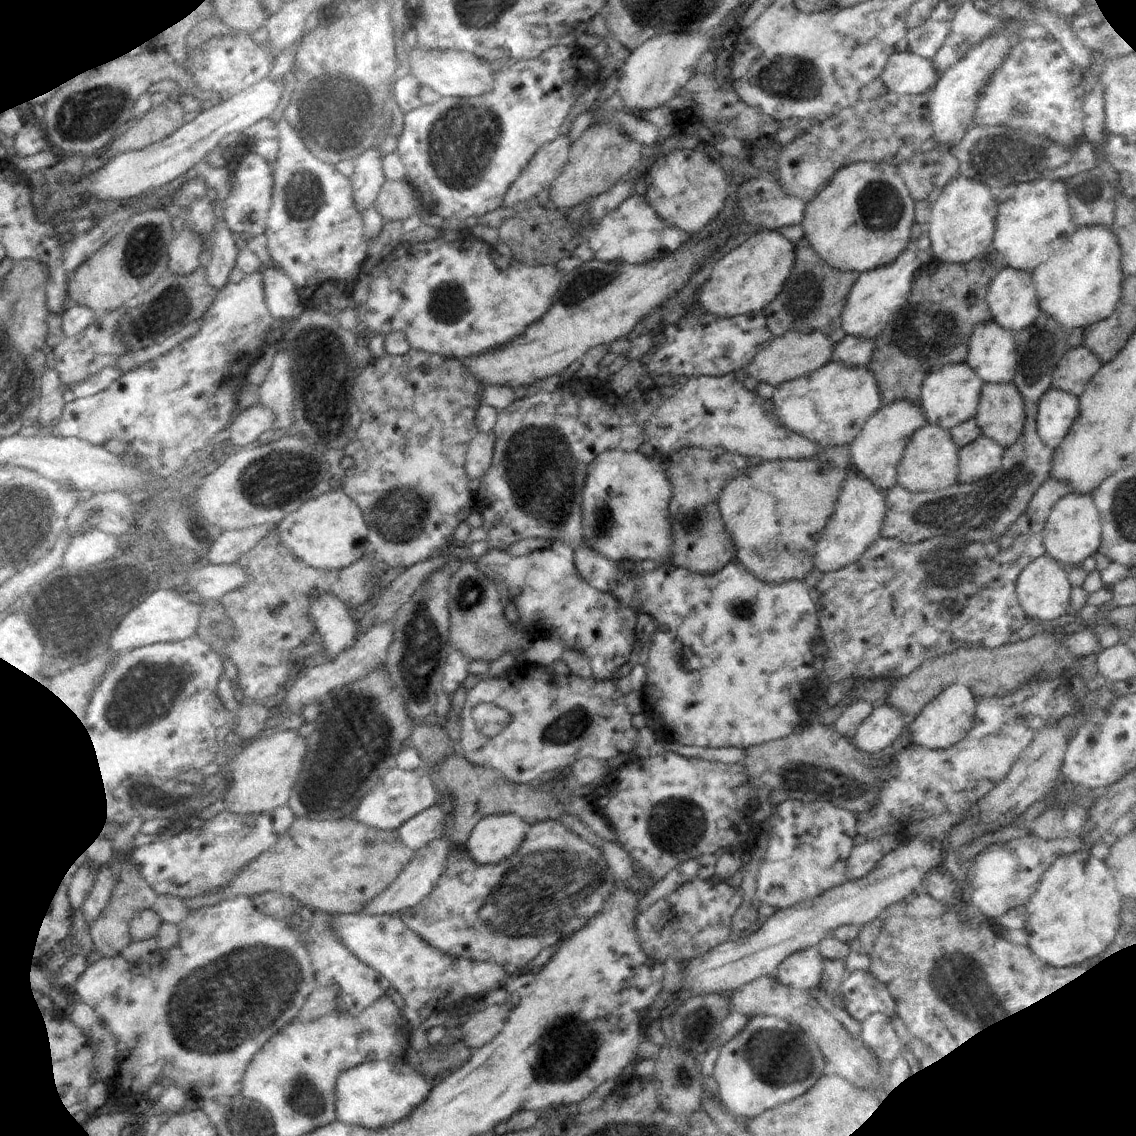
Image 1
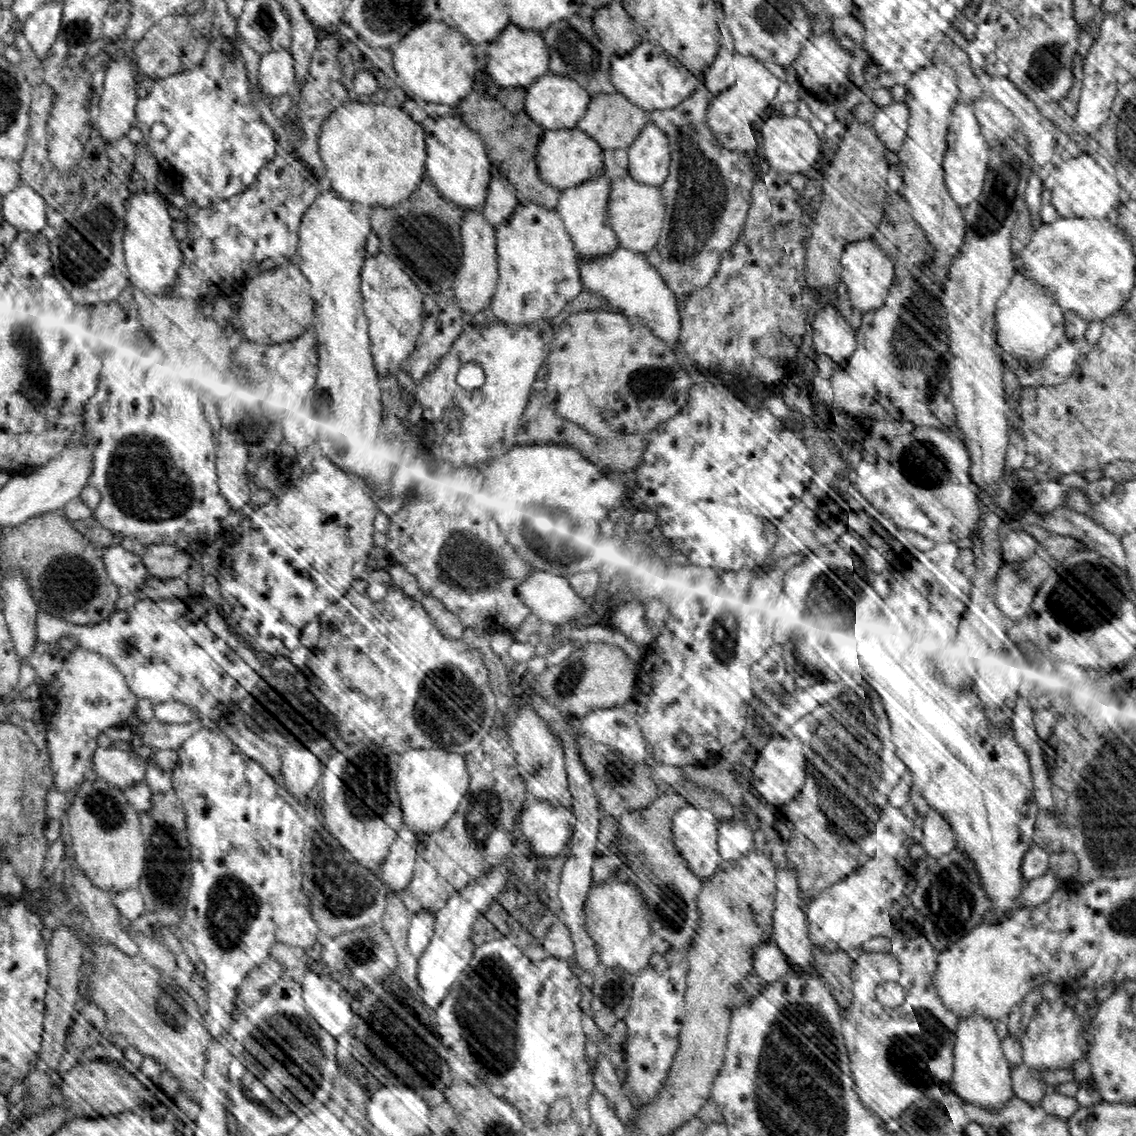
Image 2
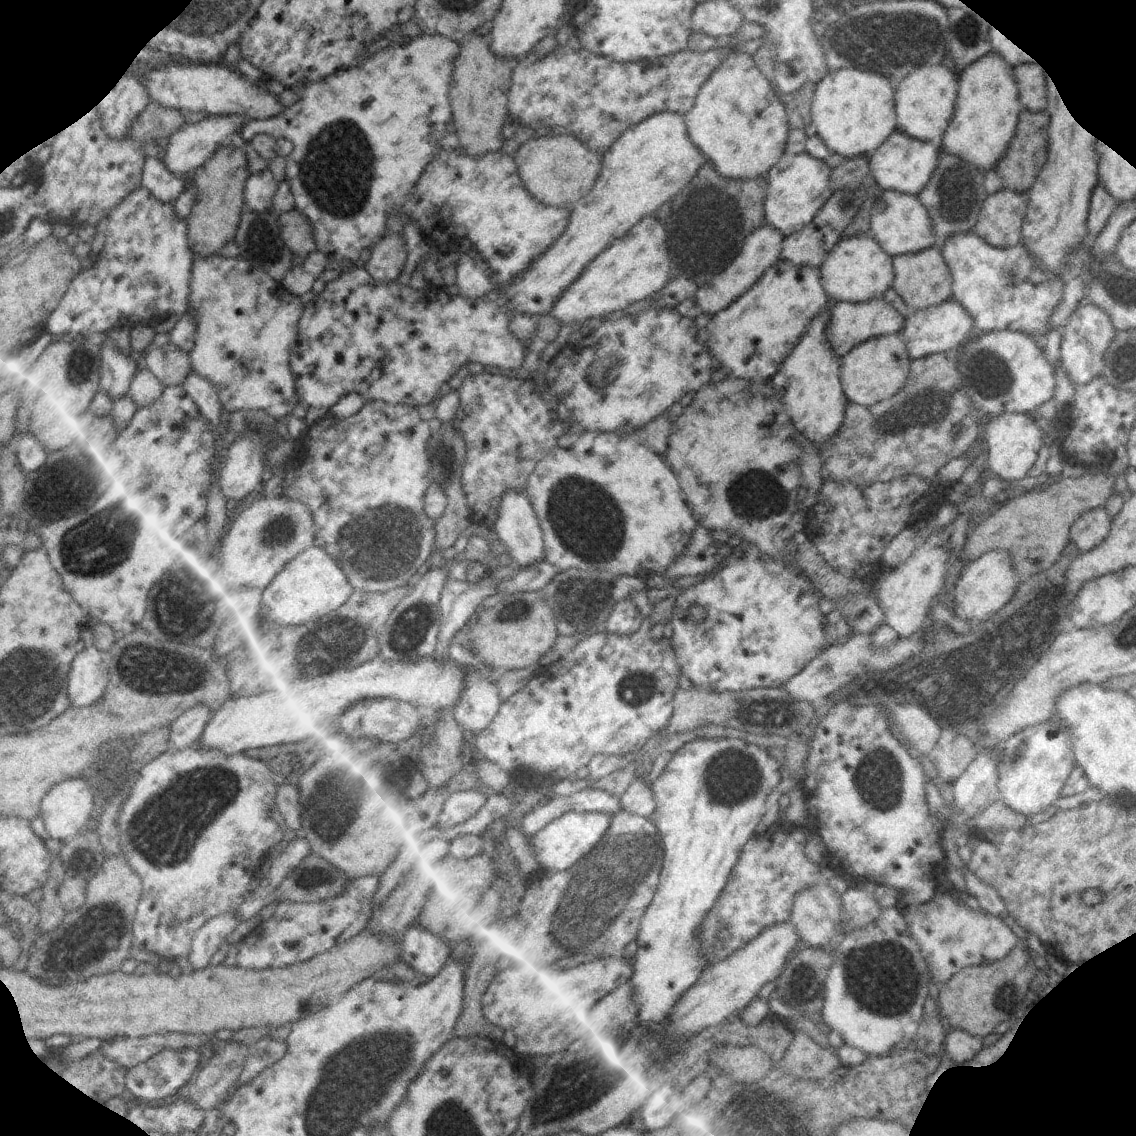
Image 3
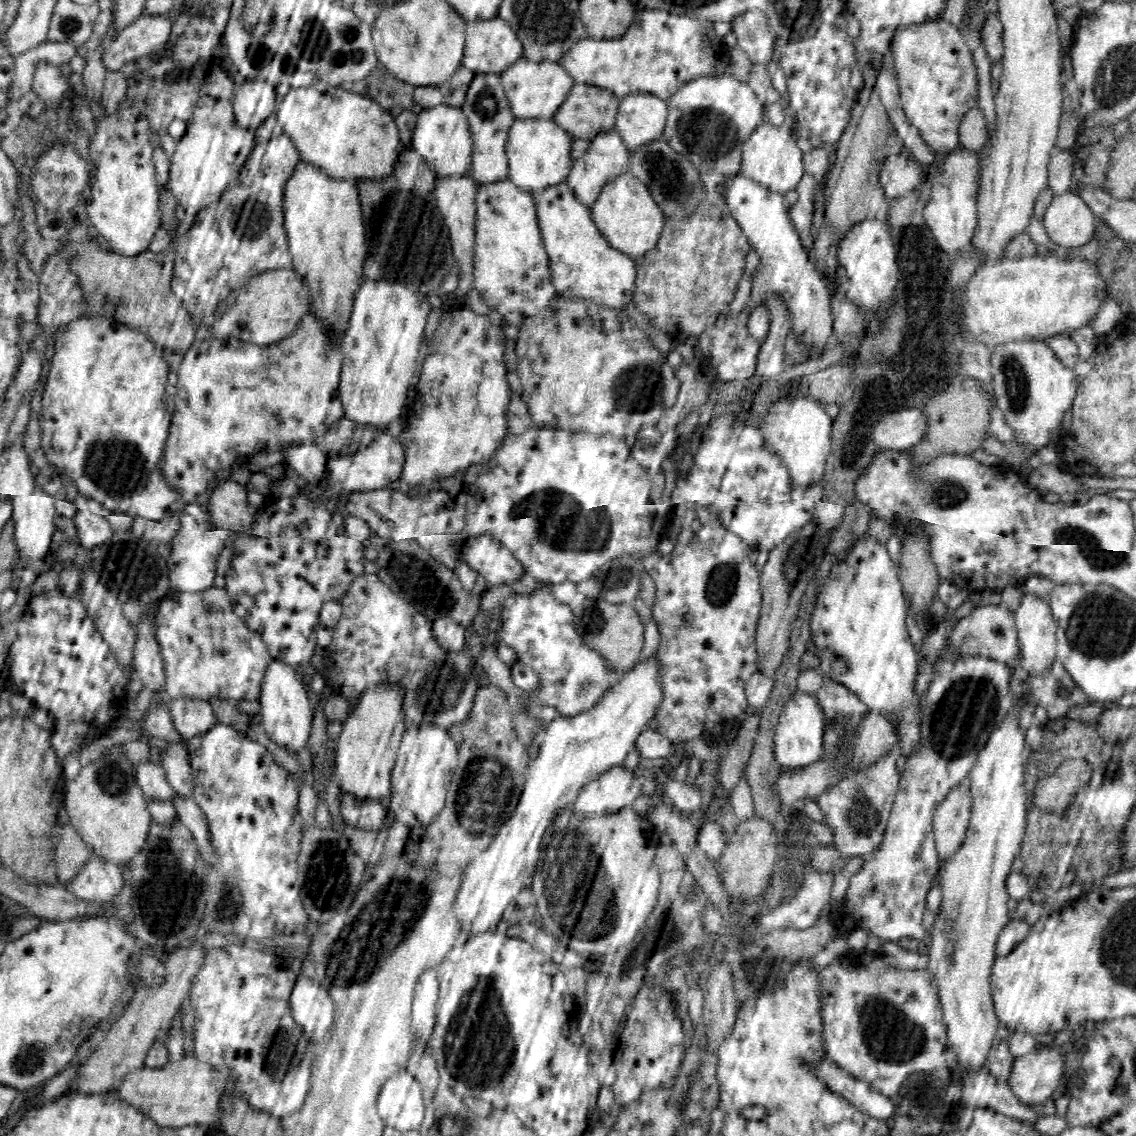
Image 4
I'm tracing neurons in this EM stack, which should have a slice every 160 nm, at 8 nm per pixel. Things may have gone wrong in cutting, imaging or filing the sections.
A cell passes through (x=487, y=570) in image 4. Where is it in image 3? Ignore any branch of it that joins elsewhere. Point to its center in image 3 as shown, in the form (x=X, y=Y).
(x=516, y=530)

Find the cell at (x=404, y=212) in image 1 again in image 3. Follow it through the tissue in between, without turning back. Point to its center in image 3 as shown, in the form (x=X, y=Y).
(x=298, y=234)

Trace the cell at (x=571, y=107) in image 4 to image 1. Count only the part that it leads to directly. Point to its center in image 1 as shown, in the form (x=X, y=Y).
(x=999, y=417)

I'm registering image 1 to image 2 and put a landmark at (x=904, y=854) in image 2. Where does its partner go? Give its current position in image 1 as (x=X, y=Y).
(x=459, y=998)

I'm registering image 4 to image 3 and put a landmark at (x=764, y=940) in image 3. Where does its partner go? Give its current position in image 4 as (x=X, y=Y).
(x=995, y=679)

